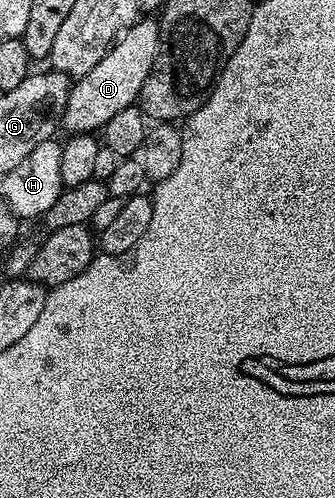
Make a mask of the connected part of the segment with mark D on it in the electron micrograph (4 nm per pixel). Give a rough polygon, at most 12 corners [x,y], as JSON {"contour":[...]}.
{"contour":[[132,23],[70,86],[61,127],[97,133],[141,98],[161,25]]}

